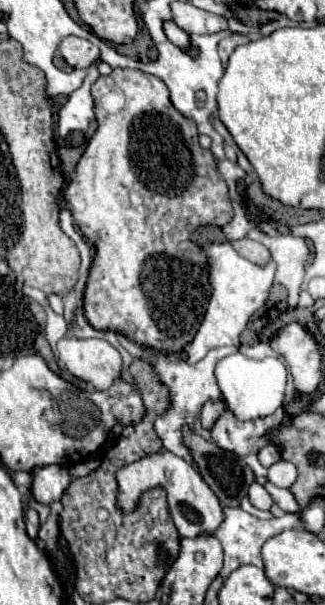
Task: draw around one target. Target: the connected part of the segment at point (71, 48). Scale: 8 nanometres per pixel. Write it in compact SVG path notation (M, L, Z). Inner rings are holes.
M66 36L60 44L60 52L72 68L88 68L100 56L100 50L92 42L78 36Z

